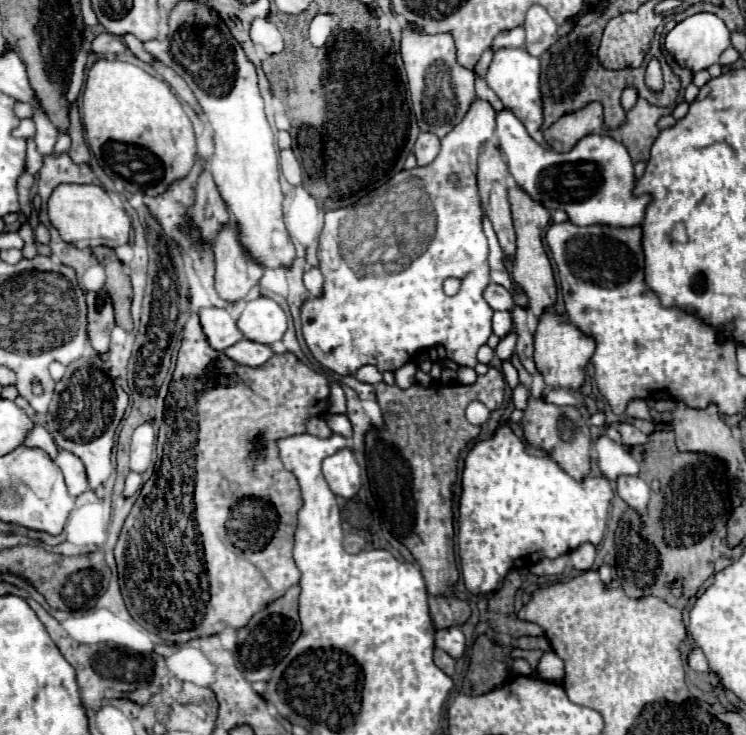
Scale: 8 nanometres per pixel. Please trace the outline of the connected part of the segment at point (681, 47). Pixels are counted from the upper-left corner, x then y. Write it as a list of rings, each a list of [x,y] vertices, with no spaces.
[[[708,12],[694,14],[690,18],[682,20],[680,24],[676,24],[676,28],[668,32],[666,42],[664,42],[666,52],[676,60],[676,64],[680,68],[688,68],[692,72],[700,72],[700,70],[706,70],[708,66],[716,64],[720,54],[728,46],[730,46],[730,32],[728,32],[728,28],[724,26],[724,22],[716,14],[708,14]]]

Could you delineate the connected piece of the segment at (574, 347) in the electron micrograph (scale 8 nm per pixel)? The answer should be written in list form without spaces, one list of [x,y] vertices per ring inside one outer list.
[[[546,310],[538,322],[538,330],[534,336],[534,362],[550,388],[566,388],[576,392],[584,386],[584,368],[594,352],[594,346],[594,340],[572,326],[566,316]]]

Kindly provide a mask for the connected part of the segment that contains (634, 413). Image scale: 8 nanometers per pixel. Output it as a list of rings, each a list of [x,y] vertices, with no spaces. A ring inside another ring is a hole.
[[[632,400],[626,408],[626,416],[630,416],[630,418],[648,418],[650,410],[648,410],[646,400]]]

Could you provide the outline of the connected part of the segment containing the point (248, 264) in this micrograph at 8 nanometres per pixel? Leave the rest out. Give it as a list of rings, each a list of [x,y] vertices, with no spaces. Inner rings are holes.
[[[234,224],[222,228],[212,250],[216,262],[214,280],[218,296],[228,302],[244,300],[250,288],[260,282],[264,268],[244,252]]]

